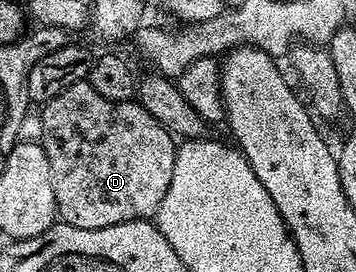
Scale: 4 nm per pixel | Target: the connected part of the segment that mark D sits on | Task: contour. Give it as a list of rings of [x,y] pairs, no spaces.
[[[83,80],[72,84],[68,88],[64,88],[53,100],[45,103],[41,110],[42,135],[40,135],[40,141],[44,152],[48,156],[48,168],[52,168],[52,192],[56,195],[57,217],[61,221],[67,222],[69,226],[75,226],[76,228],[95,230],[96,228],[108,228],[112,224],[131,222],[136,218],[150,220],[157,215],[160,208],[160,200],[164,200],[164,192],[168,192],[168,184],[172,184],[176,138],[175,135],[170,134],[160,125],[156,120],[156,116],[152,116],[142,107],[141,102],[137,100],[113,102],[104,96],[100,96],[100,92],[96,92],[96,88],[92,88],[92,84],[88,80]]]

